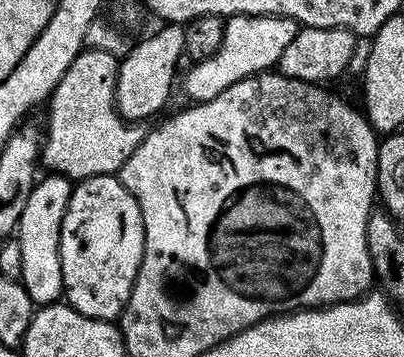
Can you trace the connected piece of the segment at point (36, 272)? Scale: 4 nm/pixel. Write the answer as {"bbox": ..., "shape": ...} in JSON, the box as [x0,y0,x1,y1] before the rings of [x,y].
{"bbox":[17,172,73,307],"shape":[[[54,172],[40,177],[29,192],[29,204],[21,212],[17,241],[21,248],[21,276],[25,292],[29,292],[36,307],[58,303],[63,298],[63,277],[61,276],[61,220],[69,204],[73,189],[72,179]]]}

